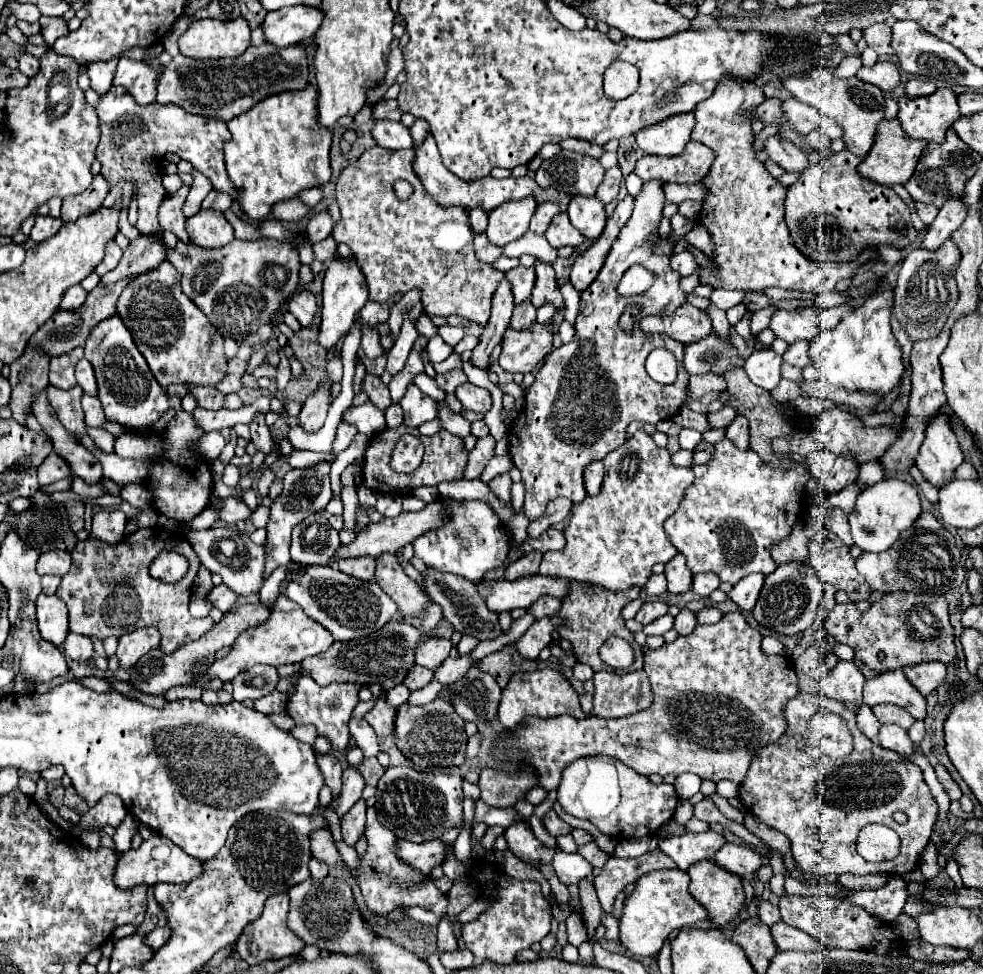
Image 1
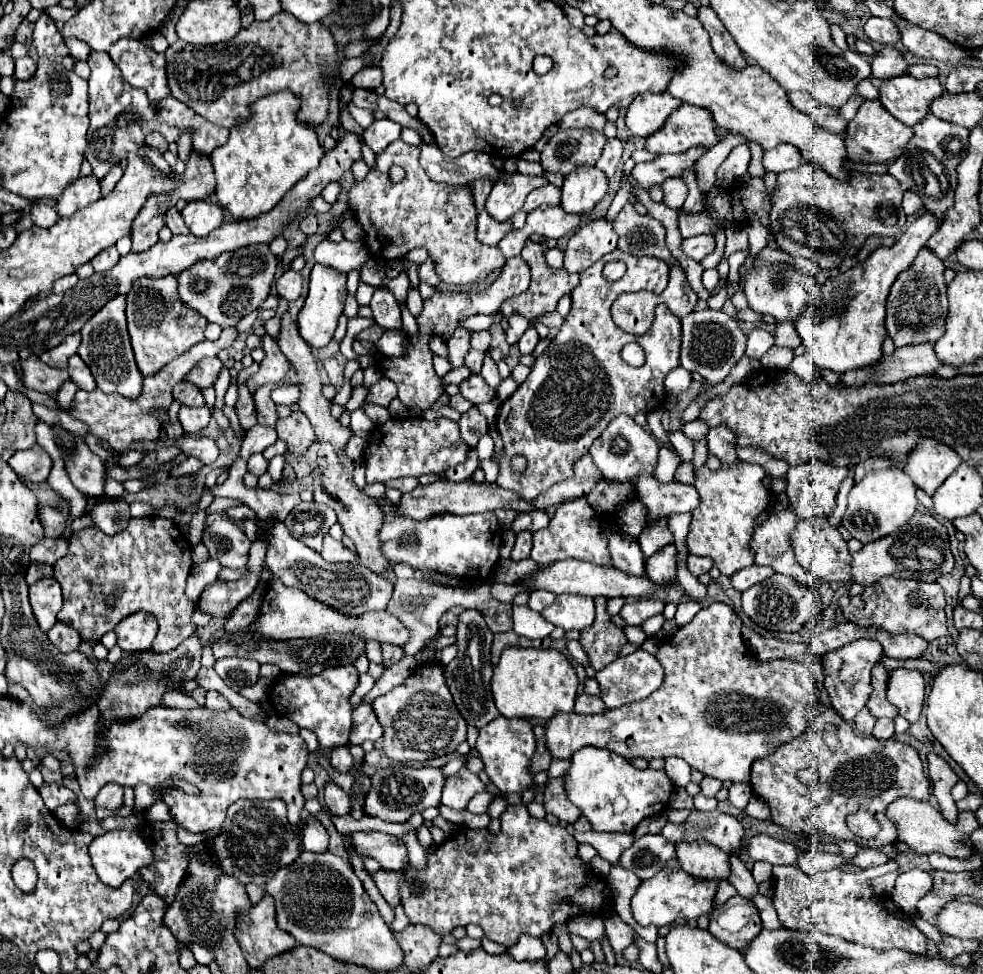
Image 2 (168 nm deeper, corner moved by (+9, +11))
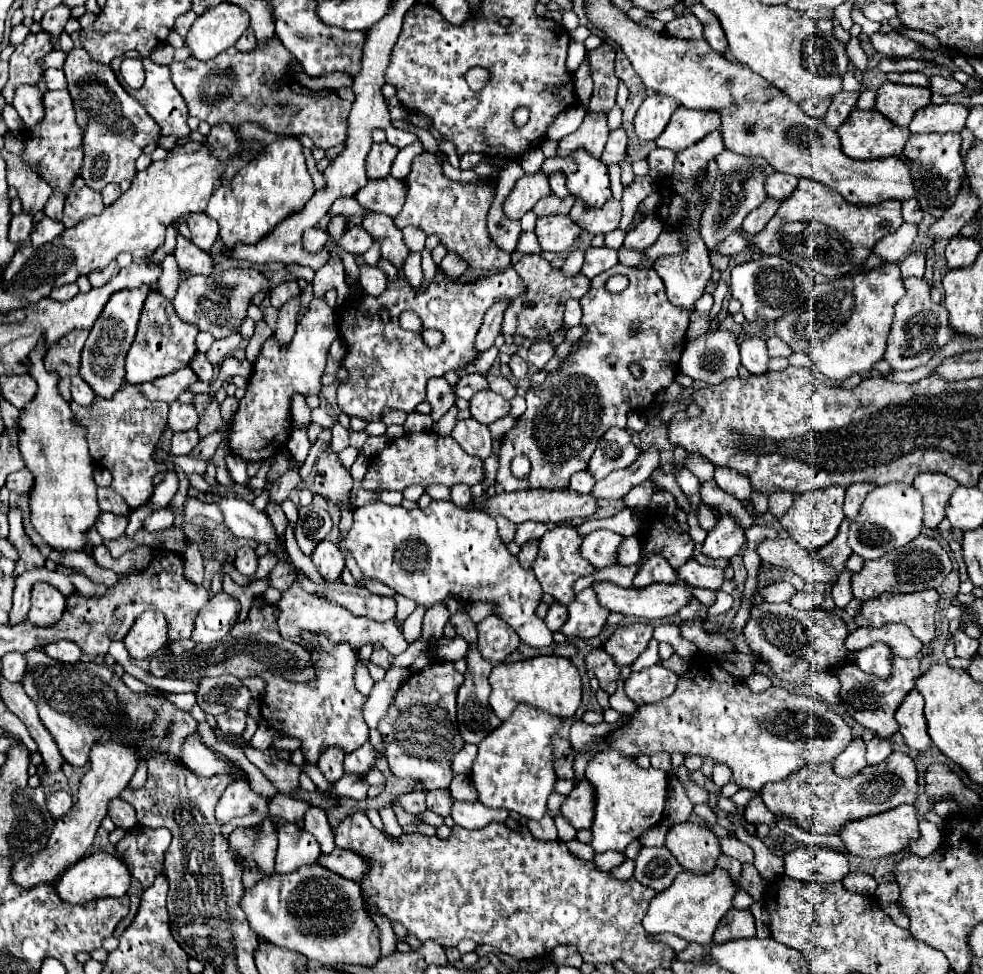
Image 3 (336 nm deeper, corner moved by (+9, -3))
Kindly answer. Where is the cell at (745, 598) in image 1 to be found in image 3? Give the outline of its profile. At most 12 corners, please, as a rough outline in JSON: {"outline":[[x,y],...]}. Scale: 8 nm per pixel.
{"outline":[[791,583],[767,587],[763,595],[769,603],[789,601],[795,591]]}

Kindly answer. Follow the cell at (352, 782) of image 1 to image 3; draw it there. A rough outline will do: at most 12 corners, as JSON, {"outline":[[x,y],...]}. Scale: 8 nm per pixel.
{"outline":[[331,747],[319,757],[329,783],[343,777],[345,751]]}

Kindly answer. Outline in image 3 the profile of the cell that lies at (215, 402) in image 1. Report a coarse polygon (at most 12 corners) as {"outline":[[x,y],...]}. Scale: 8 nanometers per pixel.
{"outline":[[171,403],[169,429],[189,431],[199,423],[193,405]]}

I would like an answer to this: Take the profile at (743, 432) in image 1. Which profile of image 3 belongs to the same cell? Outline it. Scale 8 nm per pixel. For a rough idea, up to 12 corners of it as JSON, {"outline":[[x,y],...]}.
{"outline":[[719,467],[715,483],[741,503],[751,503],[751,483]]}

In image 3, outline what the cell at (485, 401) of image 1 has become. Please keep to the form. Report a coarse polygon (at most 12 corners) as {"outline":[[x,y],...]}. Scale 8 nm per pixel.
{"outline":[[493,391],[471,399],[471,415],[491,425],[509,415],[507,399]]}

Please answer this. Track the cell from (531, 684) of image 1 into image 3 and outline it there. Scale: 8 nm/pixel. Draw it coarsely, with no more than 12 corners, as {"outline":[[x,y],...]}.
{"outline":[[565,657],[499,663],[489,703],[505,721],[519,701],[563,719],[581,703]]}

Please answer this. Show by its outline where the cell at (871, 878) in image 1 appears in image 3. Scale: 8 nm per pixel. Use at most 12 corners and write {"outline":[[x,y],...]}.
{"outline":[[761,795],[747,805],[743,815],[749,823],[775,823]]}

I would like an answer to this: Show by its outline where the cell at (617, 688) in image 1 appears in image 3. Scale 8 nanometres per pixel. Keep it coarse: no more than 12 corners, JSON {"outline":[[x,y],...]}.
{"outline":[[657,663],[625,681],[637,705],[675,693],[679,675]]}

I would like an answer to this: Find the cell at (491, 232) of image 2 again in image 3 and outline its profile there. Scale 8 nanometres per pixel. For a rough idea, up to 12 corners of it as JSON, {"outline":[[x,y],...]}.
{"outline":[[493,201],[487,227],[493,241],[515,251],[521,223],[503,215],[503,203]]}

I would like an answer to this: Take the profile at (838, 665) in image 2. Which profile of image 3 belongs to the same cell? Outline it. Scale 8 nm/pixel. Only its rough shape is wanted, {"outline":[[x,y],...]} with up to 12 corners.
{"outline":[[875,643],[857,651],[855,665],[865,673],[887,679],[891,647]]}

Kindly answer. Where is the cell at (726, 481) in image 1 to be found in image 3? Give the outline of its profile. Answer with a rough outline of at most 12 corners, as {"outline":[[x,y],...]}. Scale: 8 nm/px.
{"outline":[[729,515],[701,547],[711,559],[731,559],[745,543],[743,529]]}

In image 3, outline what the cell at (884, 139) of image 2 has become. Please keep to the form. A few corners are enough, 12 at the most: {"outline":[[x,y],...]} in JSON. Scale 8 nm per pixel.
{"outline":[[853,109],[837,129],[851,159],[903,157],[907,127]]}

